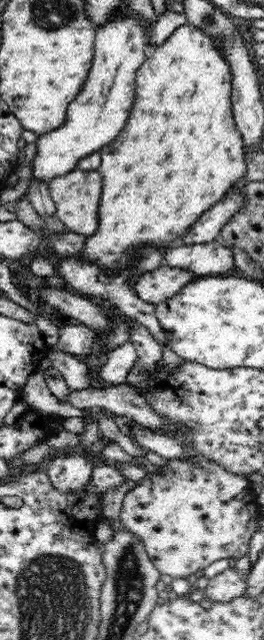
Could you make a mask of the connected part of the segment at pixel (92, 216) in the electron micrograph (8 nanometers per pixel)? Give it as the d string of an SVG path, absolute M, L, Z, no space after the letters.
M77 167L61 177L51 179L48 190L56 205L55 215L65 224L67 230L89 237L99 229L98 207L102 194L102 177L98 170L83 171Z

